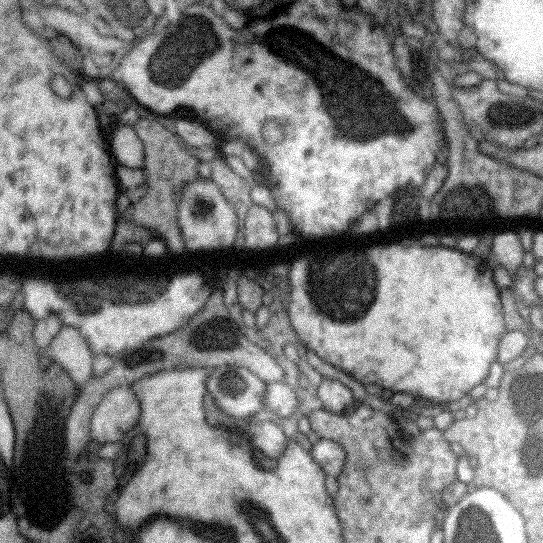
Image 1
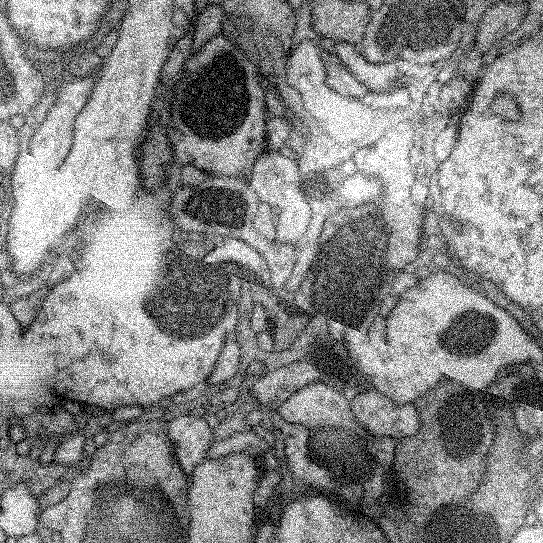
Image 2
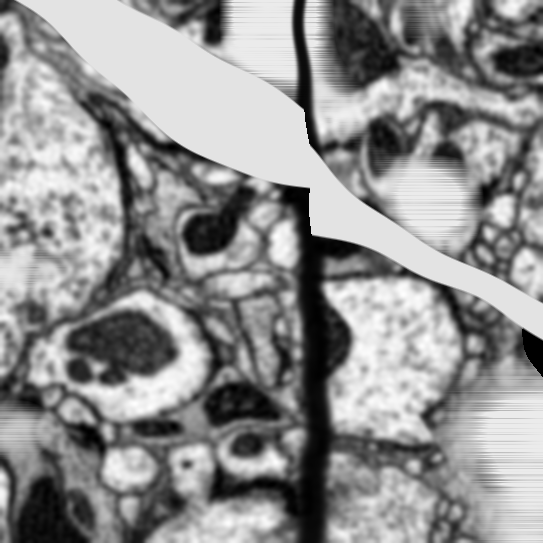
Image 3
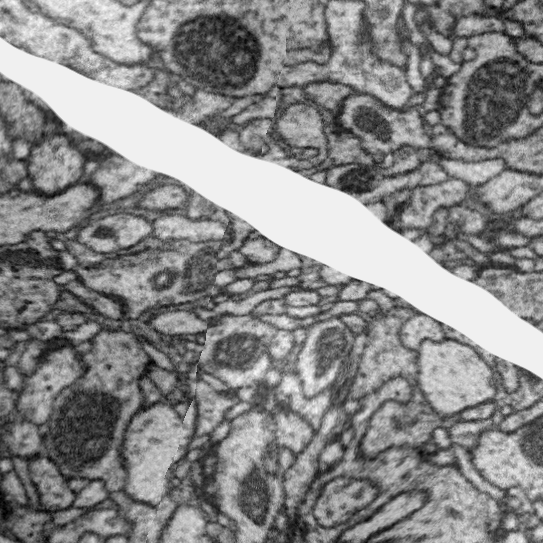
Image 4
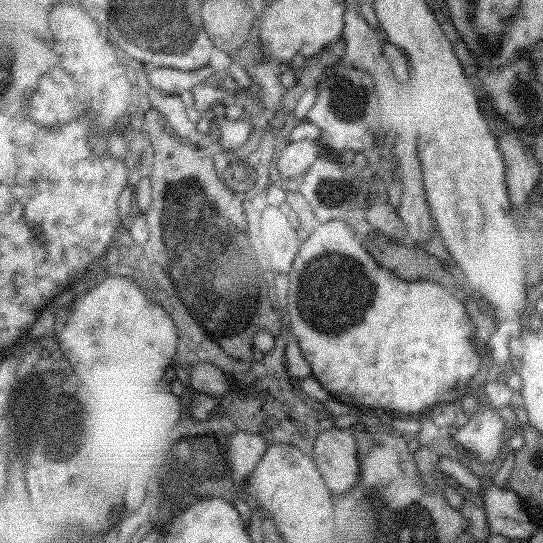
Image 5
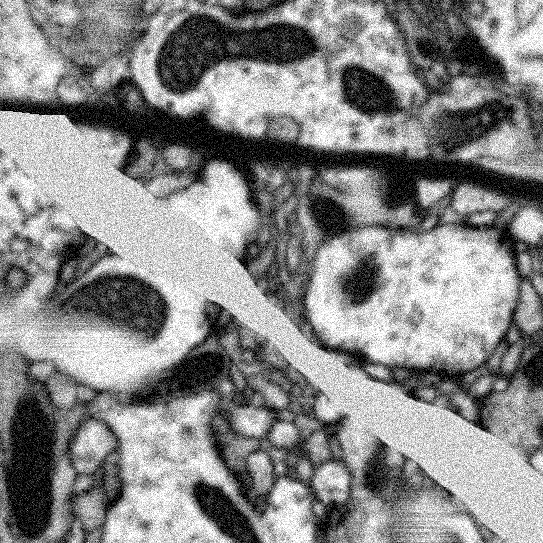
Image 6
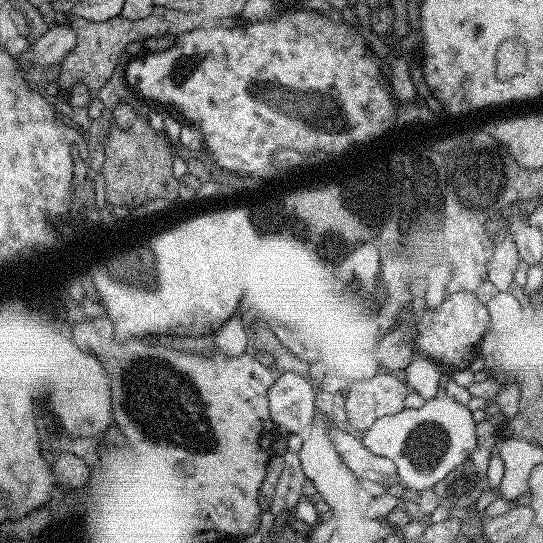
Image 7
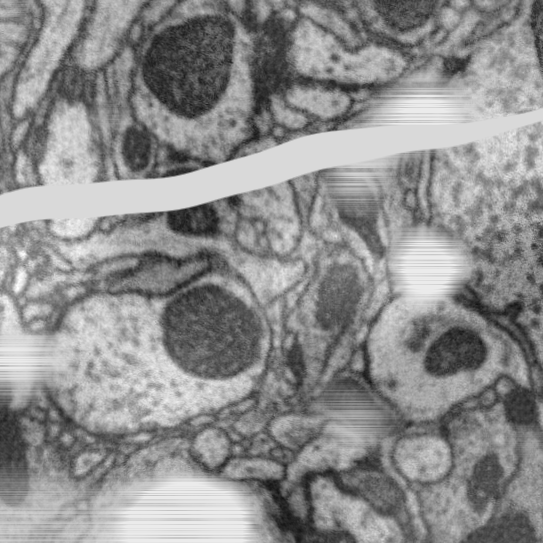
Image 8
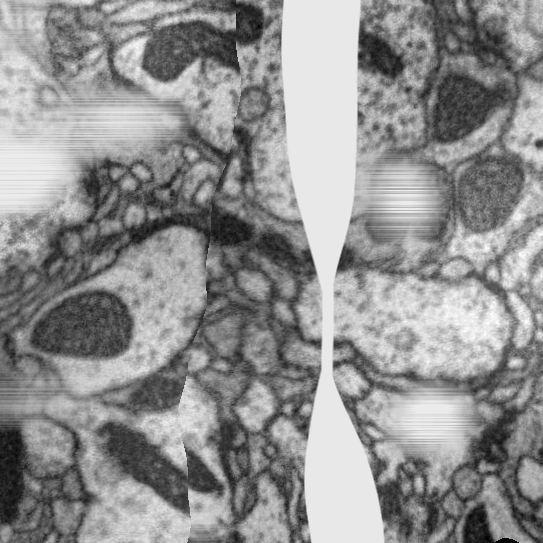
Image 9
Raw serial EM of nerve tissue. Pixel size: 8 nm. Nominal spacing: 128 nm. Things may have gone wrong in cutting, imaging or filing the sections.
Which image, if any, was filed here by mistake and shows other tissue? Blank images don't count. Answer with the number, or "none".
4

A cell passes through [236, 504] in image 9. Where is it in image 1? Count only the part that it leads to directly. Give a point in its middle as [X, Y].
[273, 442]

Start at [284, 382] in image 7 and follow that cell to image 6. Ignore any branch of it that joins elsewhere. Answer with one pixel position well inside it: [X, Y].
[257, 422]

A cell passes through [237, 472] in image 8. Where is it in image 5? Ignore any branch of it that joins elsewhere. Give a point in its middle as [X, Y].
[245, 450]

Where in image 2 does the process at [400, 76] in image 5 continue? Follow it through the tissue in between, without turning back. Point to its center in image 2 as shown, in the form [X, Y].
[172, 69]

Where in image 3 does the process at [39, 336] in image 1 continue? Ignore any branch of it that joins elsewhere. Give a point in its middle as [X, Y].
[50, 398]

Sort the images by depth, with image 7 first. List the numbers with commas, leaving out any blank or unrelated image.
7, 9, 6, 1, 3, 8, 2, 5

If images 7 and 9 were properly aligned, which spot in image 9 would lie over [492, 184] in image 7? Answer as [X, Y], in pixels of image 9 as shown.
[498, 202]

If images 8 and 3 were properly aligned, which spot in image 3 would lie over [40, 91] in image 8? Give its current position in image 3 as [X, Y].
[477, 93]

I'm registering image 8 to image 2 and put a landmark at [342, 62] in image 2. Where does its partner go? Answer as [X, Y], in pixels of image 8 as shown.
[319, 42]

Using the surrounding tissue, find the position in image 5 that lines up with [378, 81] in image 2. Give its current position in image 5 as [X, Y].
[184, 72]

